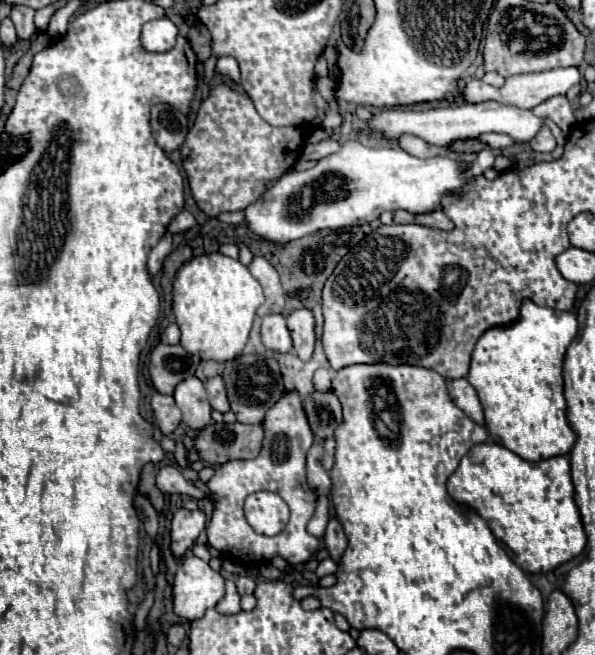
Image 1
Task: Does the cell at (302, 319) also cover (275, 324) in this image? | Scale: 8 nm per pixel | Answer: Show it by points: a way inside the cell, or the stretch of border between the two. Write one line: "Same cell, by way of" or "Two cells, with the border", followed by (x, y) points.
Two cells, with the border (287, 313), (287, 326), (292, 336), (293, 351)

